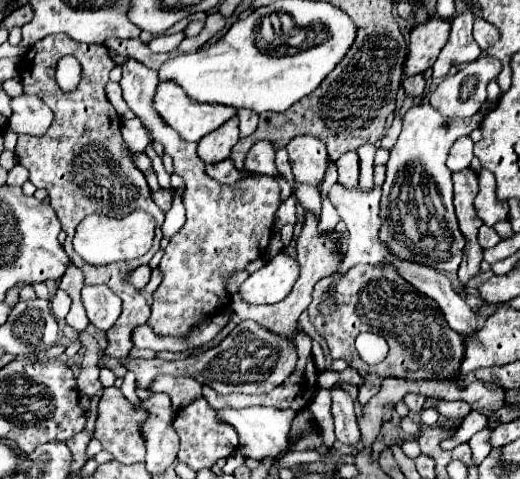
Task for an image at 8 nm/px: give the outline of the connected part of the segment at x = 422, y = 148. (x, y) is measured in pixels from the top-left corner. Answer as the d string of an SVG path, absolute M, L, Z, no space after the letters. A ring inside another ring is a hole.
M422 102L418 106L412 106L402 116L402 134L396 142L396 146L390 152L390 160L386 164L386 182L382 188L382 230L380 236L390 246L392 254L402 260L420 262L426 266L436 268L438 272L456 272L462 254L464 254L464 236L456 224L456 214L452 206L452 178L450 170L446 168L446 156L452 144L464 136L470 134L474 128L480 126L486 112L478 111L472 118L444 118L436 108L432 108L428 102ZM418 240L432 240L432 246L418 246Z

